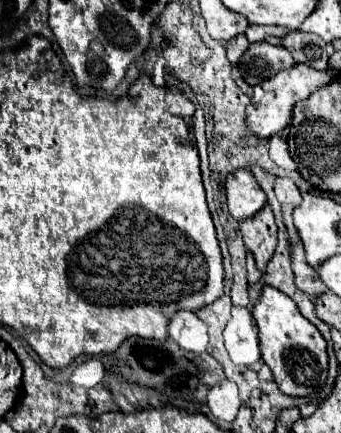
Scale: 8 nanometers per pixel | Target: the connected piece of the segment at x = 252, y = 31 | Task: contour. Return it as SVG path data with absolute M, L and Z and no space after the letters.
M249 25L247 29L245 29L245 35L247 35L247 39L253 43L253 41L265 41L265 37L267 35L275 35L275 37L281 37L281 35L285 35L287 33L287 29L283 29L283 27L261 27L261 25Z

